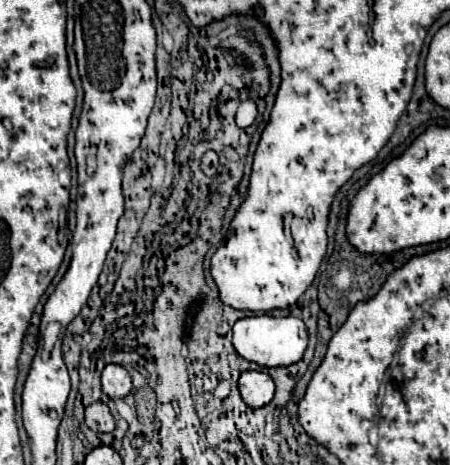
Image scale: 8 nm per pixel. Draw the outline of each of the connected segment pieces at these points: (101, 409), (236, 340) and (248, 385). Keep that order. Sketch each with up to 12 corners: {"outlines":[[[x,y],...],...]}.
{"outlines":[[[103,401],[85,407],[85,425],[95,433],[115,429]],[[253,315],[233,325],[235,351],[261,367],[297,363],[307,327]],[[265,371],[239,377],[243,401],[257,409],[275,395],[275,383]]]}

